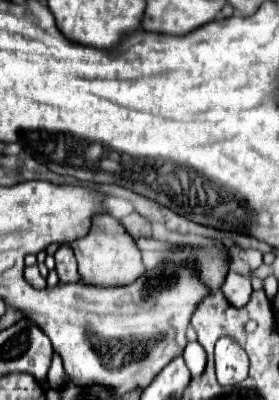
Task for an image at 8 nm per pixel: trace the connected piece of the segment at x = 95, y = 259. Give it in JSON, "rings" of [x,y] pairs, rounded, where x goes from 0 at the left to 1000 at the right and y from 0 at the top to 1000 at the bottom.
{"rings":[[[391,535],[348,540],[333,550],[333,570],[290,600],[254,605],[254,620],[276,640],[290,705],[319,715],[455,715],[513,690],[520,665],[505,655],[505,630],[491,625],[477,595],[448,580],[448,570]]]}

